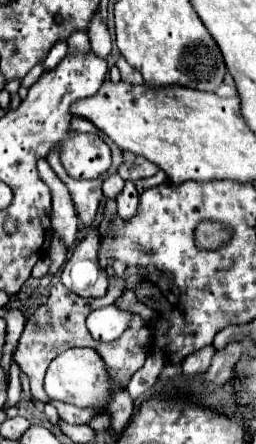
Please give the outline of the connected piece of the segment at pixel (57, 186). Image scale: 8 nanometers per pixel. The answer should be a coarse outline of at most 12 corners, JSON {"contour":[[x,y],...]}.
{"contour":[[46,161],[38,173],[52,191],[52,229],[68,249],[76,239],[76,209],[66,185]]}

